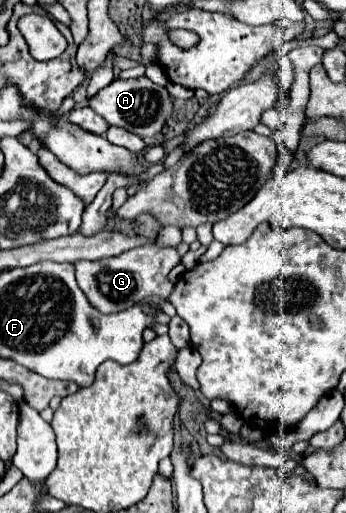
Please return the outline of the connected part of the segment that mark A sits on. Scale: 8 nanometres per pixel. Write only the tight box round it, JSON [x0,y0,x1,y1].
[90,77,174,137]

